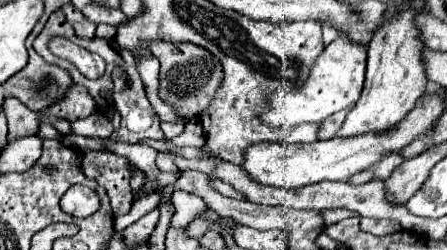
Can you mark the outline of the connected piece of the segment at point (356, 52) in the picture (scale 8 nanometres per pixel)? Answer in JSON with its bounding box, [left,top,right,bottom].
[260,39,366,129]

